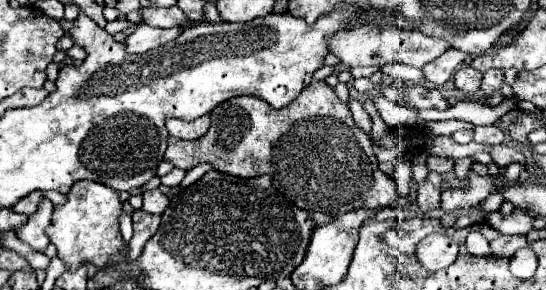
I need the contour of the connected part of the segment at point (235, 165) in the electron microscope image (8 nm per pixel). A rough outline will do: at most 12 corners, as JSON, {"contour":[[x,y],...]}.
{"contour":[[324,82],[272,110],[240,96],[164,160],[272,176],[298,208],[398,204]]}

